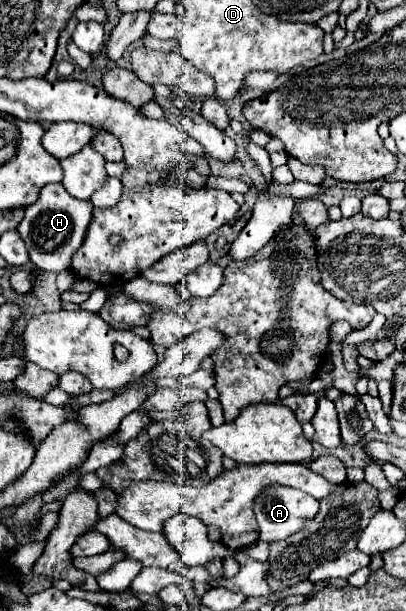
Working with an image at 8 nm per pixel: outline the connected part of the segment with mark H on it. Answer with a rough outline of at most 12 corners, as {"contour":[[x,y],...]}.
{"contour":[[47,184],[17,232],[31,262],[71,268],[93,204]]}

